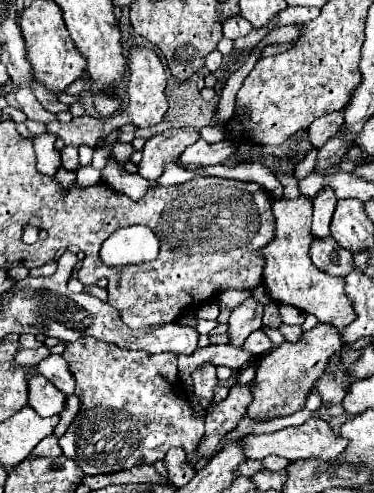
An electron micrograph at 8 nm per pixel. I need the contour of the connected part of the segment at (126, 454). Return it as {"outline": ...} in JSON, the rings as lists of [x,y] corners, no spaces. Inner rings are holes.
{"outline":[[[77,339],[77,343],[65,343],[67,349],[63,353],[63,359],[69,363],[69,369],[77,381],[75,385],[75,395],[81,399],[81,411],[79,415],[75,417],[73,425],[67,429],[67,433],[59,439],[59,445],[63,449],[63,453],[73,459],[85,475],[101,475],[101,473],[117,473],[117,471],[123,471],[123,469],[131,469],[131,467],[137,467],[137,465],[153,465],[157,461],[161,461],[165,457],[165,453],[171,449],[171,447],[181,447],[189,461],[199,461],[199,443],[203,441],[203,435],[205,435],[205,417],[195,417],[193,413],[193,407],[189,401],[185,401],[185,393],[181,391],[179,385],[179,375],[177,375],[177,357],[175,355],[167,355],[167,353],[161,353],[161,355],[151,355],[151,353],[145,353],[145,351],[131,351],[131,349],[121,349],[121,347],[115,347],[115,345],[109,345],[109,343],[99,343],[99,339]]]}

